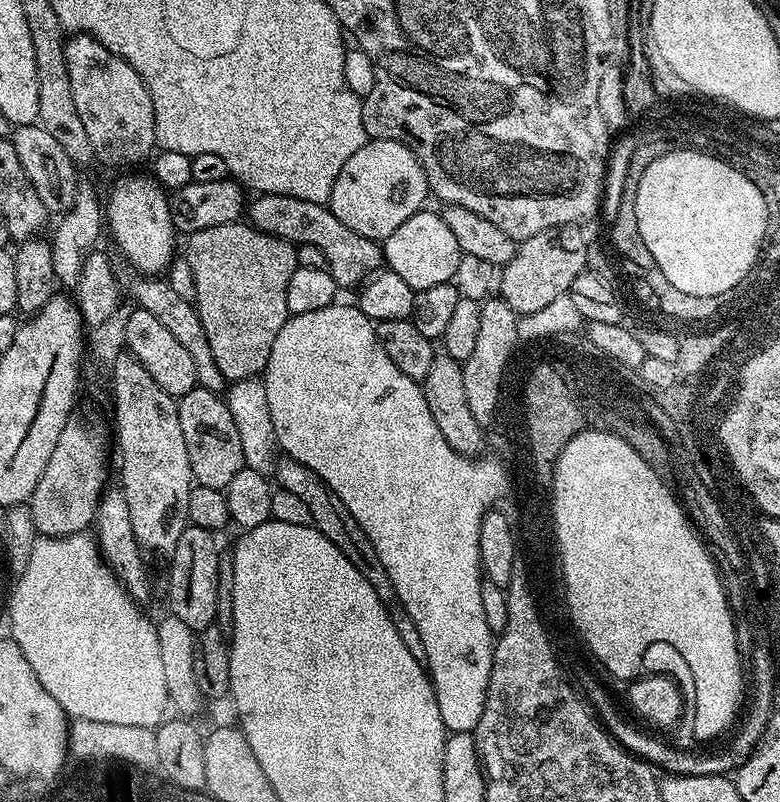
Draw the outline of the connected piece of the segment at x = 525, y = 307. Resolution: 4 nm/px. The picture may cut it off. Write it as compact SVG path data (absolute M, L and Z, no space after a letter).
M563 224L519 241L514 258L503 265L498 276L498 292L504 303L525 316L568 293L574 278L589 267L590 242L582 229L580 224Z

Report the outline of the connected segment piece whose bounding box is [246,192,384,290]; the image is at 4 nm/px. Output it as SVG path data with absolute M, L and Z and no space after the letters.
M265 192L255 197L256 201L246 208L246 220L253 228L271 236L277 236L291 244L318 246L322 250L324 267L334 278L337 289L359 289L373 272L381 271L384 264L384 249L379 243L362 234L354 234L350 226L345 226L334 218L331 208L323 204L306 202L302 198L290 198L286 194Z

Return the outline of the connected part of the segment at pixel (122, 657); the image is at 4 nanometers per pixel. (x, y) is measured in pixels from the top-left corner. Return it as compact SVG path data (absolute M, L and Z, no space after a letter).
M79 532L73 536L50 536L37 539L34 550L30 554L30 562L26 562L26 570L19 573L16 589L12 592L12 601L8 604L8 620L12 623L11 639L26 654L26 662L34 666L34 674L38 674L38 682L64 708L69 717L75 719L90 719L91 721L118 723L125 726L140 726L155 729L165 719L164 711L170 708L167 694L165 671L162 670L161 651L158 648L157 625L148 621L139 612L137 601L128 595L124 585L116 579L115 574L102 559L97 541L91 535Z

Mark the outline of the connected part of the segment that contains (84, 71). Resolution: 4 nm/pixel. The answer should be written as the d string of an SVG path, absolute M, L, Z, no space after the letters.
M91 34L69 35L64 49L66 50L66 70L70 70L70 91L74 93L74 106L78 109L78 114L82 117L82 126L90 138L93 157L97 161L101 160L102 163L109 164L112 168L128 168L131 164L142 163L144 159L145 163L157 151L158 145L156 143L156 127L154 126L154 102L150 102L150 90L146 90L146 82L142 82L138 70L134 70L134 66L130 66L130 62L118 58L118 54L106 50L106 46L102 46L102 42L95 40Z

